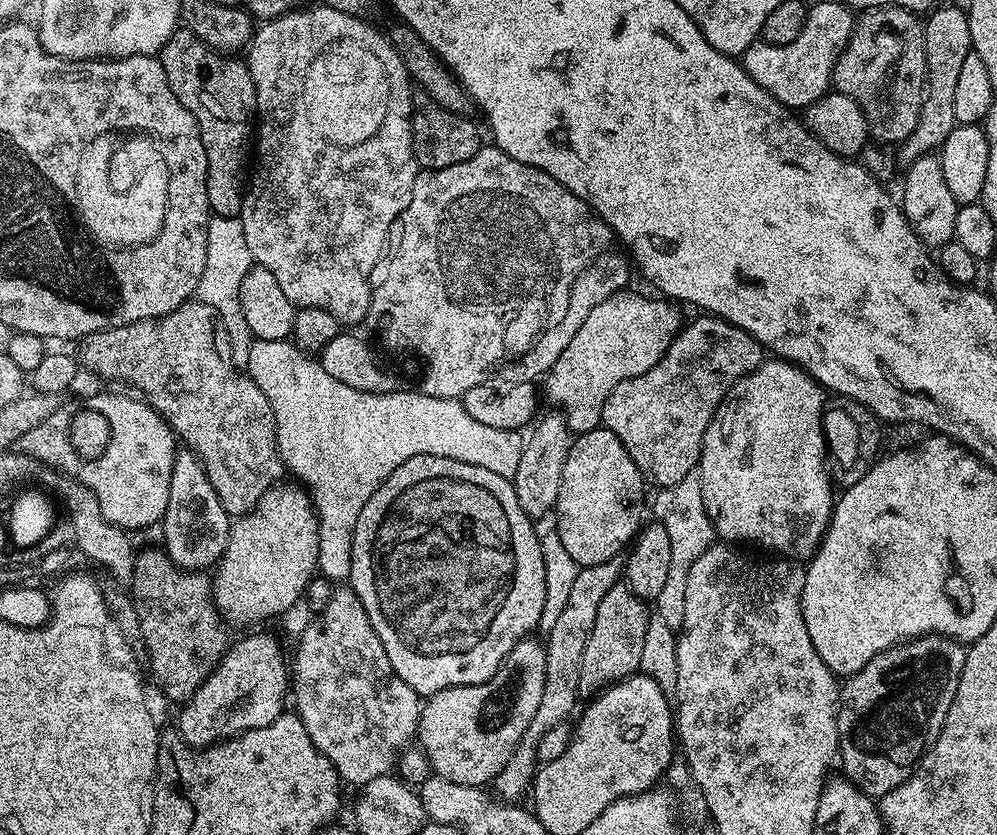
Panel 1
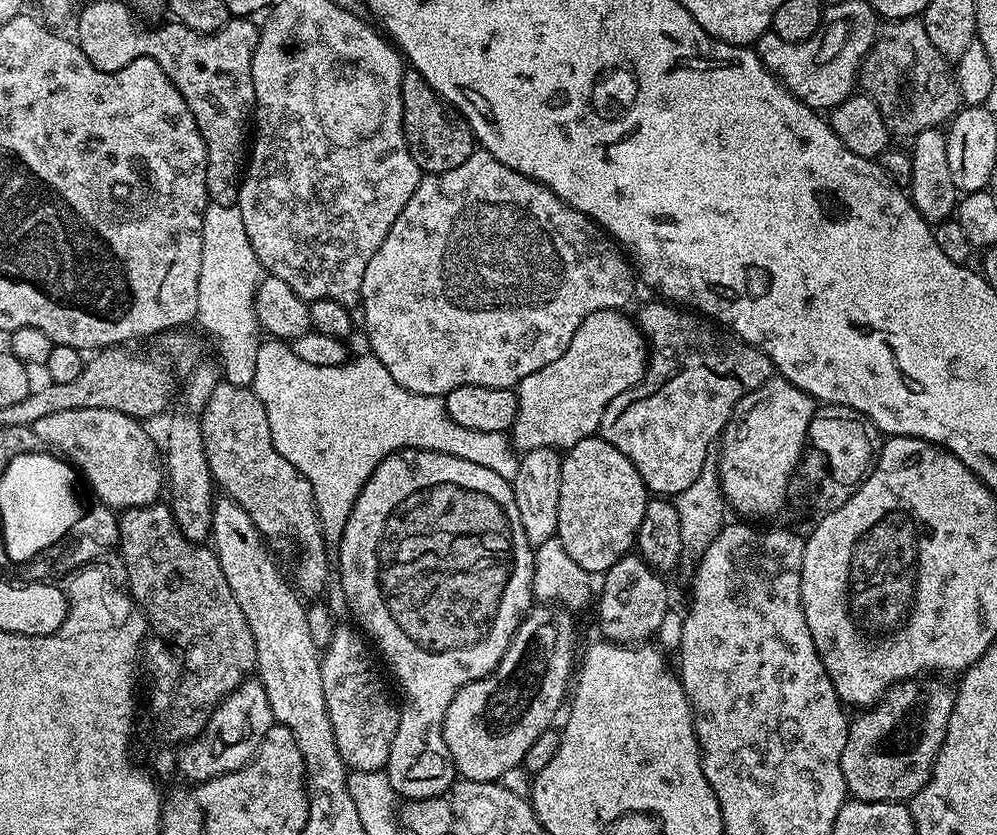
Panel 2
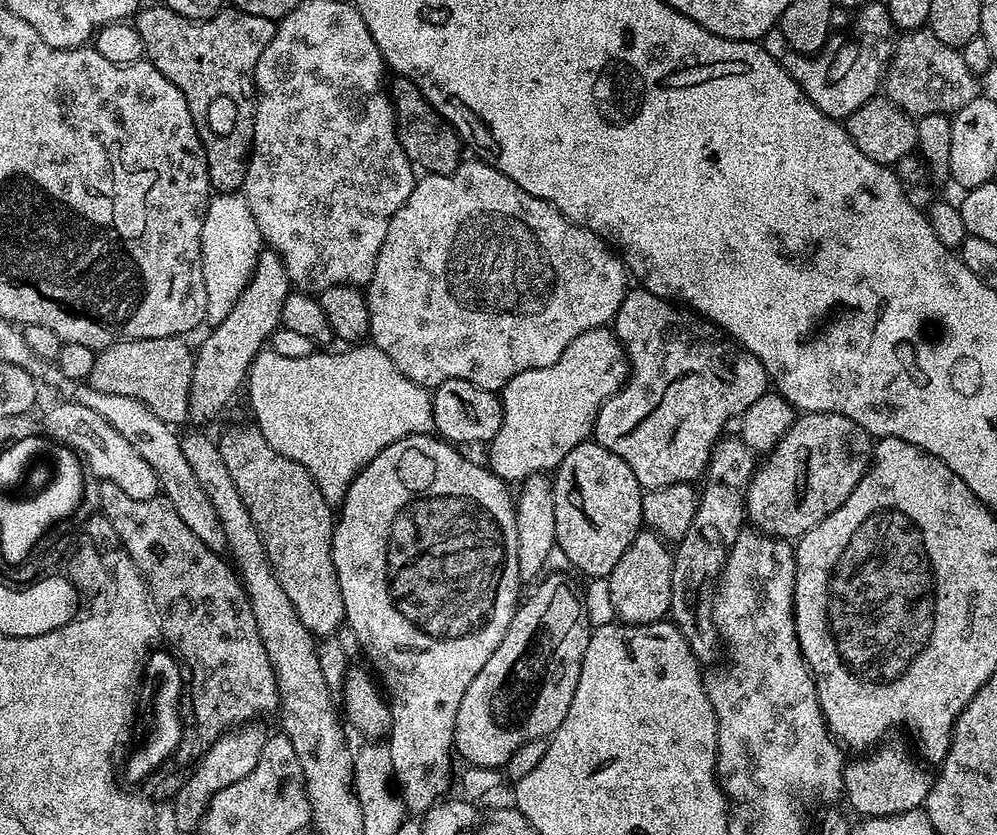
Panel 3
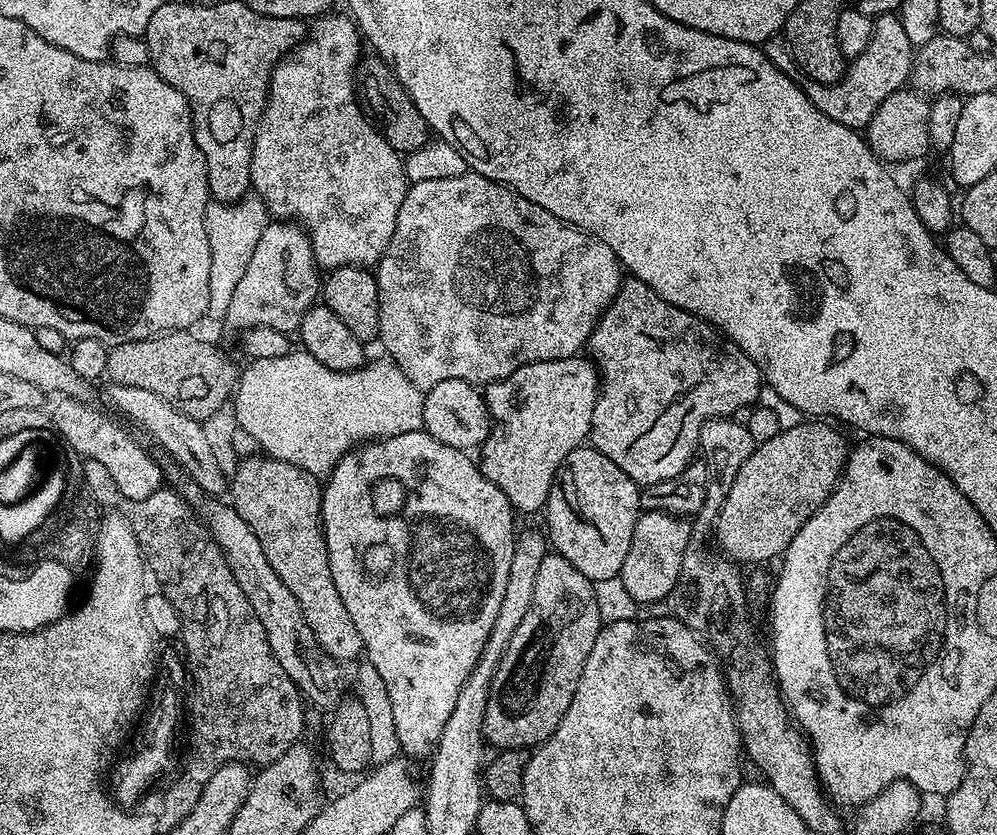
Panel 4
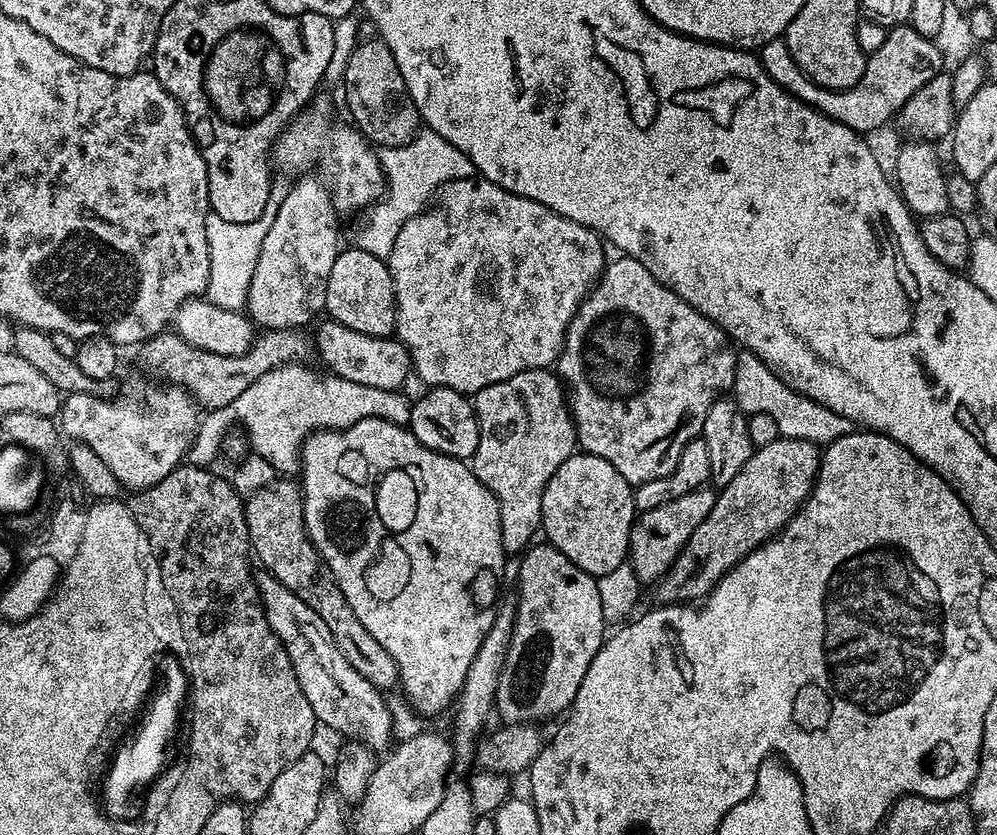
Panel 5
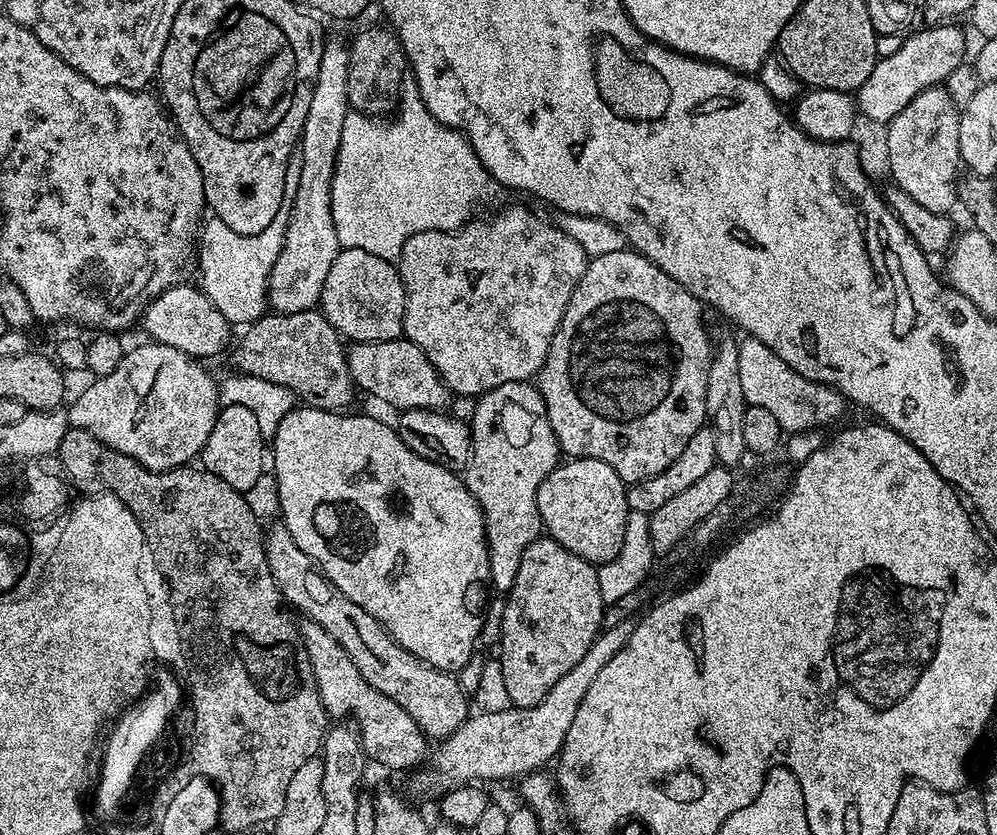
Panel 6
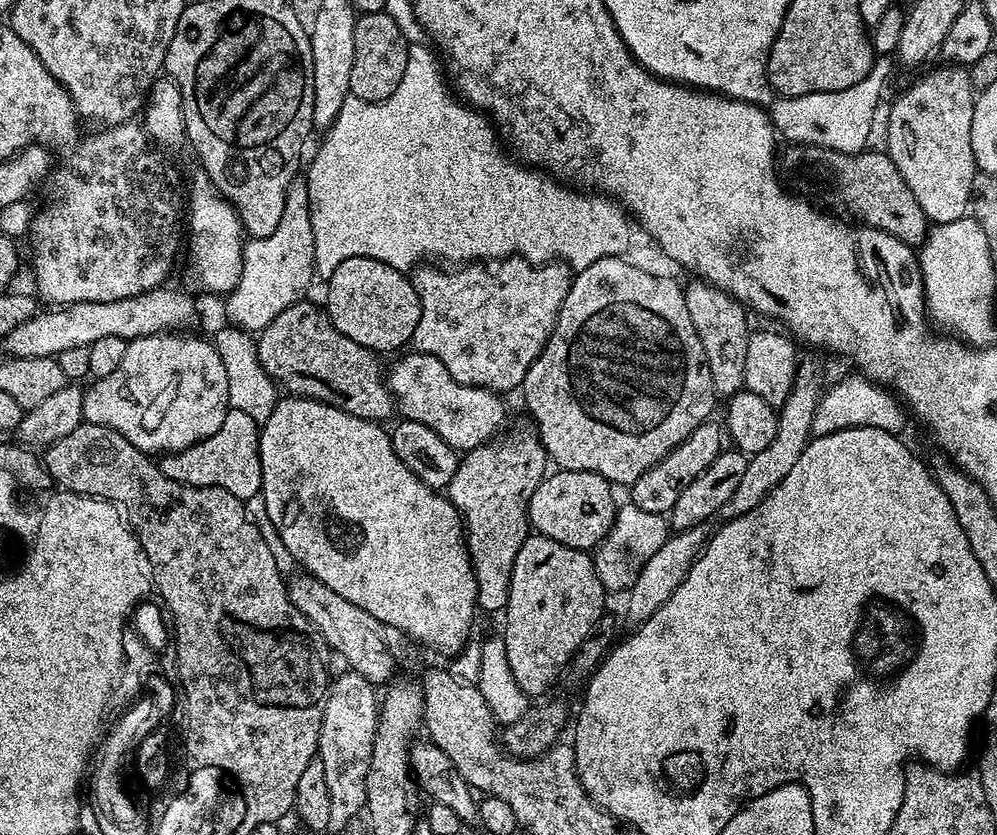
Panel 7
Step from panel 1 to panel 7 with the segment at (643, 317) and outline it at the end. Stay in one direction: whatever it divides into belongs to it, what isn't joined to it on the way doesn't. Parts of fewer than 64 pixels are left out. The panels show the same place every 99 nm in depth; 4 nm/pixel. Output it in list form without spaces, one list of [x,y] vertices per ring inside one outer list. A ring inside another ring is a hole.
[[[535,431],[516,432],[513,436],[501,435],[486,444],[460,456],[460,465],[454,470],[454,478],[449,482],[446,495],[452,504],[460,511],[466,529],[468,557],[472,559],[472,569],[476,579],[476,602],[481,613],[503,613],[510,598],[510,578],[514,570],[514,558],[518,558],[518,550],[522,550],[522,542],[530,535],[528,523],[528,507],[534,490],[543,482],[550,461],[545,452],[540,437]]]

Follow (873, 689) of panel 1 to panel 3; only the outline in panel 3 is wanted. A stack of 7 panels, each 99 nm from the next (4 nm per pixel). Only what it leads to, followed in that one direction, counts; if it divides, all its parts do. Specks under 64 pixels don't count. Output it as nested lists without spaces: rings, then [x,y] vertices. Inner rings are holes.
[[[881,743],[875,751],[865,755],[868,756],[865,760],[844,765],[844,796],[857,812],[857,817],[898,815],[925,807],[933,781],[933,777],[928,776],[929,769],[913,755],[910,748],[908,753],[906,745],[888,743]]]

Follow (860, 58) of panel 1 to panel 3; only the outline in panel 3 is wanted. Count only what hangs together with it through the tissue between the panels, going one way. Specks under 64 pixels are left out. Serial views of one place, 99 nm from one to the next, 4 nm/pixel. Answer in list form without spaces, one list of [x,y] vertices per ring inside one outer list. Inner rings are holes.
[[[908,30],[895,41],[892,59],[882,77],[882,92],[906,115],[919,118],[926,114],[954,114],[973,98],[981,95],[977,73],[966,66],[959,48],[938,42],[927,30]]]

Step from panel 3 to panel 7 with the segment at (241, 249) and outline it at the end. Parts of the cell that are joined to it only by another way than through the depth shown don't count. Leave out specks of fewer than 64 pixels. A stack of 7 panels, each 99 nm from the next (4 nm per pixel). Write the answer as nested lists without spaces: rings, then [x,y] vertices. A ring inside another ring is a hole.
[[[297,174],[286,190],[286,210],[282,210],[282,222],[274,234],[266,238],[252,238],[244,245],[242,274],[231,292],[227,293],[224,312],[237,329],[258,334],[282,310],[292,308],[309,295],[308,287],[314,281],[314,234],[308,213],[308,181]]]

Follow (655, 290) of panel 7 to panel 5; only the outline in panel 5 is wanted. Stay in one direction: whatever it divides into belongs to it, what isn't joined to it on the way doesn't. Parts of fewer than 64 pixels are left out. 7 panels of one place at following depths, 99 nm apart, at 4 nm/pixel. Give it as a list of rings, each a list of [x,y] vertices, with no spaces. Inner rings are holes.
[[[623,254],[615,258],[617,260],[609,259],[605,263],[604,272],[596,281],[595,288],[589,292],[580,309],[574,314],[568,333],[564,336],[564,349],[560,351],[560,358],[556,361],[554,368],[570,393],[570,407],[572,421],[576,424],[577,445],[587,455],[606,458],[606,462],[610,462],[610,466],[614,466],[614,470],[618,470],[618,474],[622,474],[622,478],[626,478],[628,484],[639,486],[646,482],[654,482],[654,478],[662,478],[670,474],[670,470],[678,466],[678,458],[684,447],[703,433],[706,414],[710,406],[733,387],[738,352],[730,343],[728,335],[718,325],[710,322],[710,318],[706,318],[698,310],[694,310],[694,306],[678,298],[674,290],[662,286],[662,282],[658,282],[658,278],[654,278],[654,274],[650,274],[650,270],[642,266],[642,262]]]

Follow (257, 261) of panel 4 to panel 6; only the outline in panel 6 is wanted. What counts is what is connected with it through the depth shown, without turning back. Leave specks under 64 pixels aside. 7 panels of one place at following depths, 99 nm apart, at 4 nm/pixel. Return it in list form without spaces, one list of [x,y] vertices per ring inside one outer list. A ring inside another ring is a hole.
[[[325,39],[324,49],[322,50],[322,62],[318,66],[318,78],[314,82],[314,94],[310,98],[310,110],[306,110],[306,122],[304,129],[300,135],[298,150],[302,154],[302,174],[298,174],[298,190],[294,194],[294,202],[292,203],[292,213],[288,219],[286,226],[286,234],[284,235],[284,245],[278,254],[278,262],[274,262],[274,270],[270,270],[270,278],[268,279],[268,308],[276,314],[298,314],[299,312],[311,312],[320,303],[320,295],[322,294],[322,286],[326,286],[326,274],[330,274],[330,266],[334,266],[334,258],[338,258],[340,253],[340,243],[338,242],[338,230],[334,230],[334,214],[332,213],[332,179],[334,178],[334,170],[336,169],[336,159],[338,158],[338,150],[342,142],[342,122],[346,122],[346,114],[350,111],[348,107],[348,79],[350,78],[350,58],[348,57],[349,45],[344,44],[340,40]]]

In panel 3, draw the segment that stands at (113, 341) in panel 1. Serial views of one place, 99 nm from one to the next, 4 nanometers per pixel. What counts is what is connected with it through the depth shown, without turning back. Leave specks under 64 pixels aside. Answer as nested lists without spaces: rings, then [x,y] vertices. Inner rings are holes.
[[[249,426],[245,432],[232,428],[218,436],[218,443],[222,462],[226,462],[226,470],[230,470],[230,478],[234,478],[234,486],[238,486],[242,502],[246,502],[246,510],[250,510],[250,518],[256,524],[256,531],[260,533],[270,566],[278,582],[282,582],[282,590],[286,590],[286,598],[290,598],[294,614],[302,618],[302,626],[306,626],[313,637],[335,637],[345,627],[346,621],[342,590],[338,586],[338,574],[332,561],[333,505],[322,498],[322,490],[309,472],[298,462],[271,448],[266,438],[262,438],[259,428]]]

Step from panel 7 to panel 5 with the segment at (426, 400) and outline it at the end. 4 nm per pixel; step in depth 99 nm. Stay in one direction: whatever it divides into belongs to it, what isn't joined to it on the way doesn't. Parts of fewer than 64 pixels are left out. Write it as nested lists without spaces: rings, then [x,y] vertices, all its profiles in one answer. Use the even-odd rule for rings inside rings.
[[[328,318],[325,319],[325,324],[317,323],[315,325],[316,328],[316,340],[314,336],[314,350],[320,354],[320,360],[325,364],[327,371],[331,373],[331,375],[337,376],[338,378],[346,378],[346,382],[358,382],[361,386],[378,386],[378,390],[390,390],[391,392],[395,392],[397,390],[403,389],[405,386],[404,383],[407,382],[408,376],[410,380],[410,373],[412,372],[412,359],[408,357],[408,350],[404,347],[403,344],[400,343],[399,340],[395,338],[385,338],[382,336],[371,336],[370,334],[358,334],[358,330],[350,330],[350,326],[342,326],[334,319]]]

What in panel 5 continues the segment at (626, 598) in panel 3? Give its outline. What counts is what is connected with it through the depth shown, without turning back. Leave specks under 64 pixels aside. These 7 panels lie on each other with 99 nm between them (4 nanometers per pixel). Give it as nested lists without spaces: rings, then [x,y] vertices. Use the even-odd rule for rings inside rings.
[[[712,486],[696,488],[654,510],[641,513],[632,524],[629,546],[630,565],[641,583],[653,584],[668,572],[694,530],[714,509],[717,489]]]

